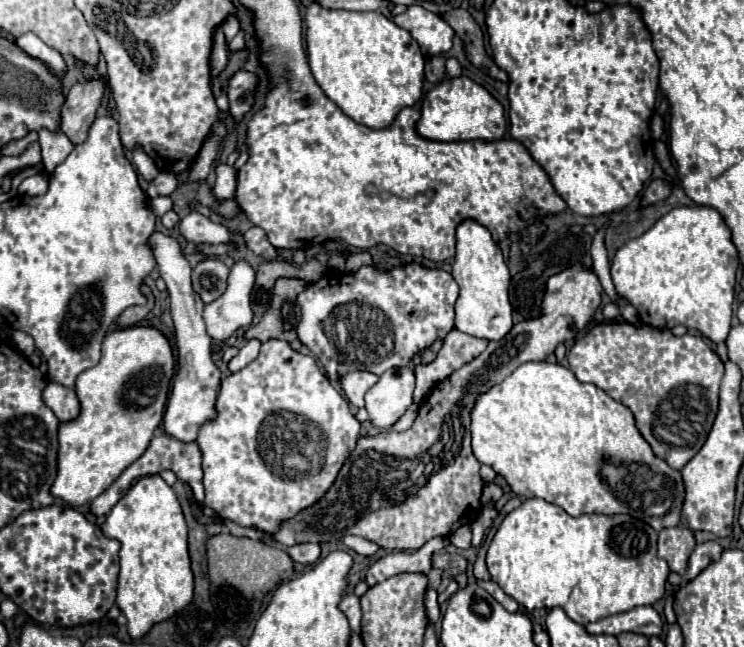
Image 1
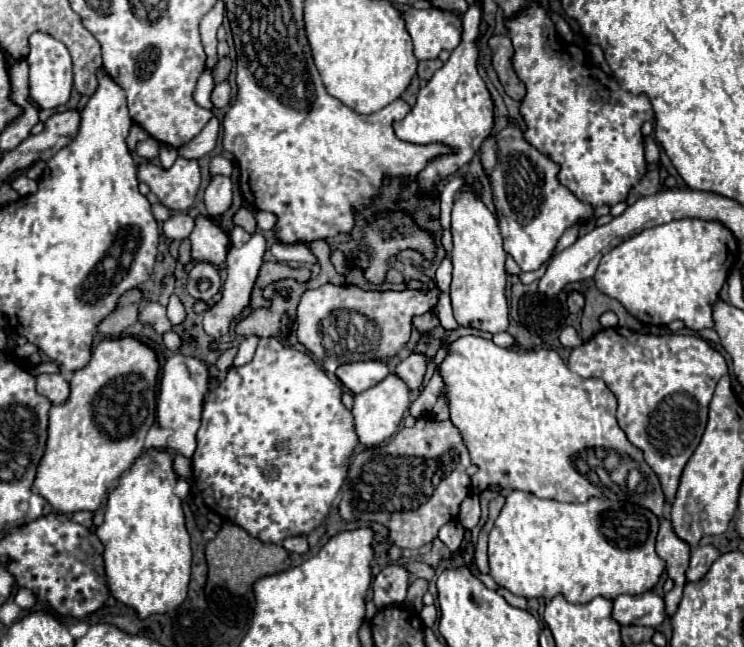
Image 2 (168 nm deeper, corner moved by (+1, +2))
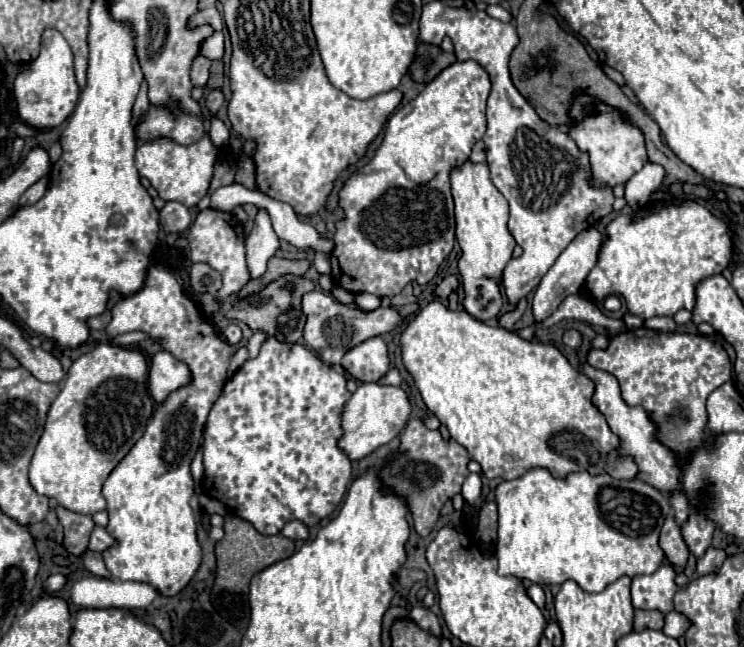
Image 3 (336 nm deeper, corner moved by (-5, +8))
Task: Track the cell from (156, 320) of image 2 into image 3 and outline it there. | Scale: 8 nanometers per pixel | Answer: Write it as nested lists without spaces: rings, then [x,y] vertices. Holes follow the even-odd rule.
[[[155,266],[147,272],[145,288],[121,298],[111,314],[113,320],[107,326],[109,336],[143,330],[159,338],[161,346],[175,358],[187,362],[193,376],[189,386],[179,388],[155,410],[143,438],[103,484],[109,512],[107,532],[115,540],[115,544],[103,552],[107,570],[117,580],[143,582],[153,586],[161,596],[177,596],[201,564],[201,546],[195,532],[197,524],[189,504],[195,494],[189,466],[199,448],[207,414],[223,390],[233,348],[217,336],[213,324],[201,318],[201,312],[193,300],[183,294],[175,276]],[[153,470],[165,472],[153,474]]]

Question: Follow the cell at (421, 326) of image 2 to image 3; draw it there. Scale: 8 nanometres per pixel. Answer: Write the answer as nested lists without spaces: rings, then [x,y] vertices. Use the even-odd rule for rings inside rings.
[[[449,275],[435,289],[435,297],[440,300],[448,298],[451,292],[454,292],[458,287],[458,279],[456,275]]]

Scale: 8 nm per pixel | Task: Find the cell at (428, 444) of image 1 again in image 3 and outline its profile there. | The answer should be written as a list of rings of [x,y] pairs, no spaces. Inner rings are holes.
[[[411,418],[409,424],[405,426],[399,438],[399,446],[395,448],[395,454],[401,458],[385,456],[379,462],[377,478],[381,480],[381,486],[385,490],[405,500],[405,506],[413,516],[415,532],[419,536],[427,536],[435,530],[443,504],[461,492],[461,486],[469,476],[467,464],[471,456],[457,440],[453,438],[445,440],[439,430],[429,430],[417,418]]]

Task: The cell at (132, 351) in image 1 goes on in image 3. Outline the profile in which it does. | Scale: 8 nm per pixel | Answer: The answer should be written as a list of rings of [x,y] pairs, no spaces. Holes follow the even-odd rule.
[[[97,344],[93,352],[83,354],[73,362],[59,396],[49,408],[45,430],[31,458],[29,482],[39,494],[55,498],[61,506],[79,514],[95,514],[99,510],[105,510],[105,498],[101,494],[103,482],[107,480],[111,470],[127,456],[135,442],[145,434],[145,428],[155,410],[147,376],[149,360],[145,358],[145,354],[113,344]]]

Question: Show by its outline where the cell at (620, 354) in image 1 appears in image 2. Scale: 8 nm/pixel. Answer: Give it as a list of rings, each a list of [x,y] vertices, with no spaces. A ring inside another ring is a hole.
[[[617,326],[617,328],[607,328],[605,332],[593,336],[587,344],[573,348],[569,356],[569,368],[583,378],[605,380],[607,388],[617,398],[619,428],[627,434],[629,442],[643,452],[645,462],[653,468],[653,472],[657,472],[667,504],[673,504],[681,472],[703,436],[715,384],[719,382],[721,376],[727,374],[725,358],[699,336],[685,336],[678,333],[642,334]]]

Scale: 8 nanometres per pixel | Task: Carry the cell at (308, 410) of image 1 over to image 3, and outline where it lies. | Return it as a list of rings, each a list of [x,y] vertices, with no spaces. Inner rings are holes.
[[[267,338],[261,346],[261,352],[257,358],[247,360],[235,374],[233,378],[229,378],[223,386],[221,396],[217,398],[217,402],[213,404],[209,418],[207,418],[207,430],[205,430],[205,444],[203,444],[203,466],[205,466],[205,474],[201,480],[201,490],[203,494],[223,502],[227,506],[227,510],[247,522],[251,522],[255,526],[257,532],[261,534],[279,534],[283,530],[283,526],[291,520],[301,520],[305,526],[315,526],[321,520],[325,520],[327,516],[333,514],[333,510],[339,506],[339,502],[343,500],[347,486],[351,482],[351,460],[349,456],[339,448],[339,440],[343,438],[343,428],[341,428],[341,414],[343,414],[343,406],[345,402],[351,398],[349,390],[345,388],[345,376],[337,374],[329,364],[325,364],[313,350],[309,350],[303,344],[287,344],[287,342],[279,342],[277,338]]]

